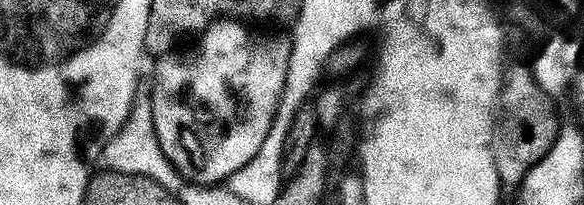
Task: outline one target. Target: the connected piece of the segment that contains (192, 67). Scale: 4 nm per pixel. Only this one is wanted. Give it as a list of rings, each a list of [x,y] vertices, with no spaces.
[[[218,18],[196,37],[197,45],[189,48],[186,52],[174,50],[165,53],[156,61],[153,68],[153,88],[151,87],[151,106],[153,107],[153,121],[155,122],[155,134],[159,138],[159,146],[163,154],[173,164],[177,171],[186,181],[197,185],[217,186],[228,181],[229,177],[251,158],[255,157],[256,151],[261,147],[267,132],[274,130],[275,117],[277,116],[277,104],[281,101],[281,91],[287,78],[287,62],[293,49],[290,37],[285,36],[260,36],[257,32],[252,32],[248,23],[236,18]]]

